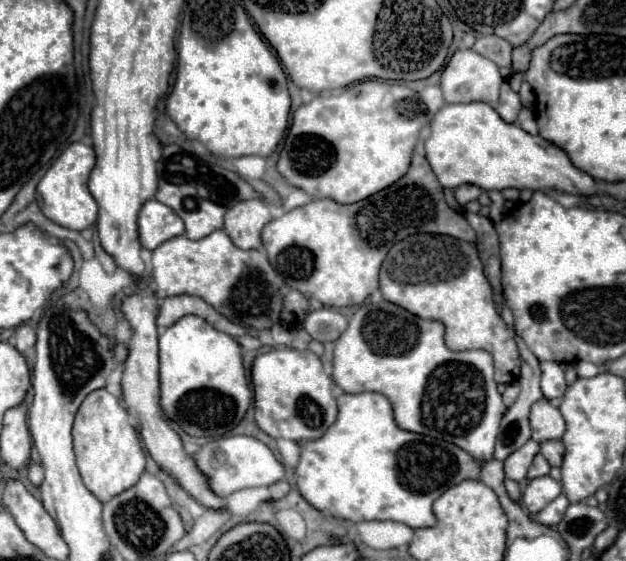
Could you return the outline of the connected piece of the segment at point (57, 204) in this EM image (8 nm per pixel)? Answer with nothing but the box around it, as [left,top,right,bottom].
[37,143,97,229]

